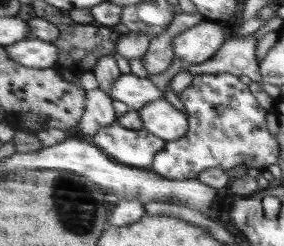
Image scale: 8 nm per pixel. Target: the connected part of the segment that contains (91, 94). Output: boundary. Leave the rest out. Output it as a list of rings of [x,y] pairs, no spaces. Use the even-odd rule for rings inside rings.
[[[101,88],[87,90],[87,110],[80,120],[79,130],[85,135],[84,138],[89,139],[95,132],[99,132],[101,128],[109,126],[116,122],[116,114],[113,108],[113,98]]]

